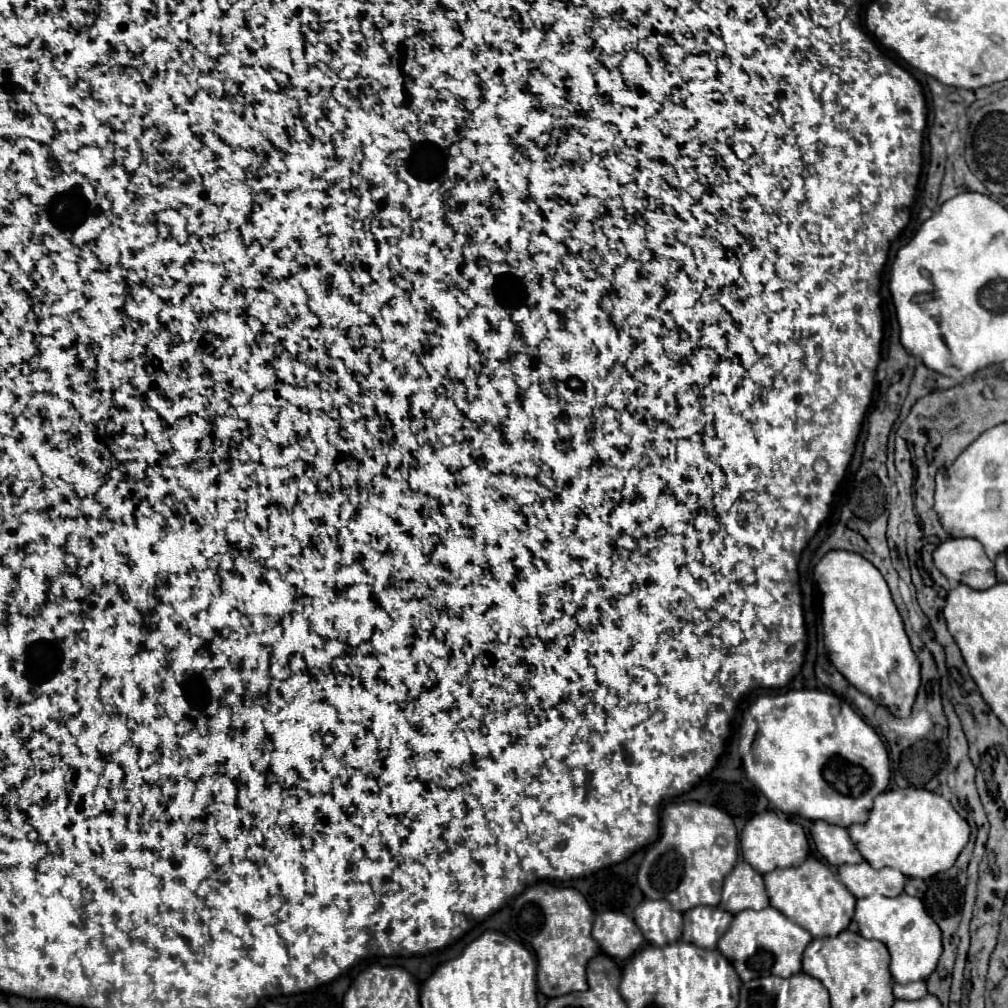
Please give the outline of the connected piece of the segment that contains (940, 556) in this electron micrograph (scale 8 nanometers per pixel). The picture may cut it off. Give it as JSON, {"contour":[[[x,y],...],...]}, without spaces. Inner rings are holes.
{"contour":[[[949,538],[933,552],[933,560],[943,576],[975,590],[987,590],[997,584],[995,564],[975,538]]]}

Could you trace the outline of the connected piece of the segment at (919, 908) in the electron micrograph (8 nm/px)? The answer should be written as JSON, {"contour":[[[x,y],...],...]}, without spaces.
{"contour":[[[879,892],[856,898],[853,919],[859,924],[859,932],[863,938],[879,940],[887,946],[891,954],[891,976],[899,984],[925,980],[937,966],[937,960],[943,952],[941,948],[941,930],[933,922],[933,918],[925,912],[925,906],[919,898],[909,894],[899,896],[881,896]]]}

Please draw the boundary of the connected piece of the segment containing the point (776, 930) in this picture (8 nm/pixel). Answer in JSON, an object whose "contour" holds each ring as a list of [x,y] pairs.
{"contour":[[[767,906],[763,910],[743,910],[735,914],[729,930],[719,938],[717,948],[733,964],[739,978],[743,982],[749,982],[753,978],[761,978],[769,974],[789,978],[801,972],[803,950],[811,940],[813,936],[805,928],[791,922],[777,908]]]}

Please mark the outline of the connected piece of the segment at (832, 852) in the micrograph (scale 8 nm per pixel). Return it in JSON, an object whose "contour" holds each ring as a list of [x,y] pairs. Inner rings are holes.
{"contour":[[[817,820],[811,828],[811,836],[815,840],[815,846],[819,854],[831,864],[831,866],[841,866],[841,864],[857,864],[863,860],[855,844],[851,842],[847,828],[843,826],[833,826],[823,820]]]}

